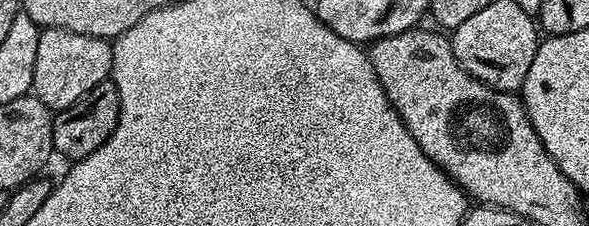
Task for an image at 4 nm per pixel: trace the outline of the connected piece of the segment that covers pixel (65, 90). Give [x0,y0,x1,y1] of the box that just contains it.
[32,28,113,110]

